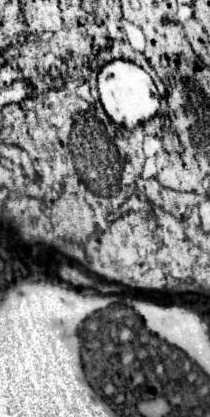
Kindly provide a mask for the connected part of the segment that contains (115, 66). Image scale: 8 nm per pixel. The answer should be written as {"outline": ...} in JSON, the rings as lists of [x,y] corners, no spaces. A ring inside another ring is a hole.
{"outline":[[[117,59],[103,65],[97,77],[97,85],[99,85],[99,97],[101,97],[101,105],[105,107],[105,113],[111,117],[113,123],[123,125],[125,129],[135,129],[147,123],[159,111],[159,93],[153,79],[133,61]]]}

